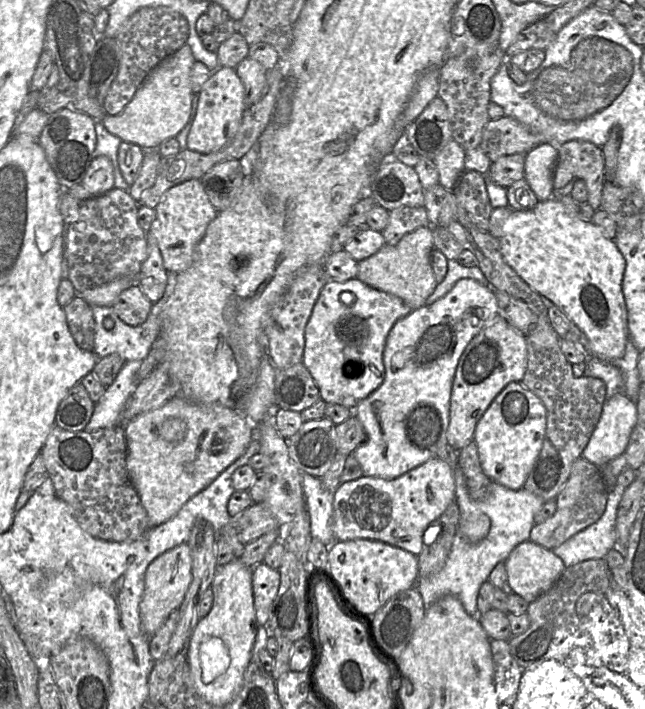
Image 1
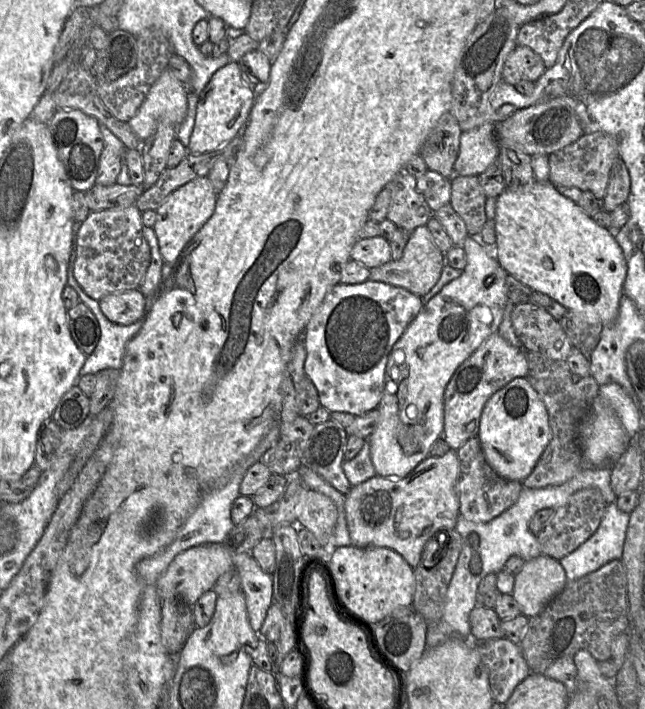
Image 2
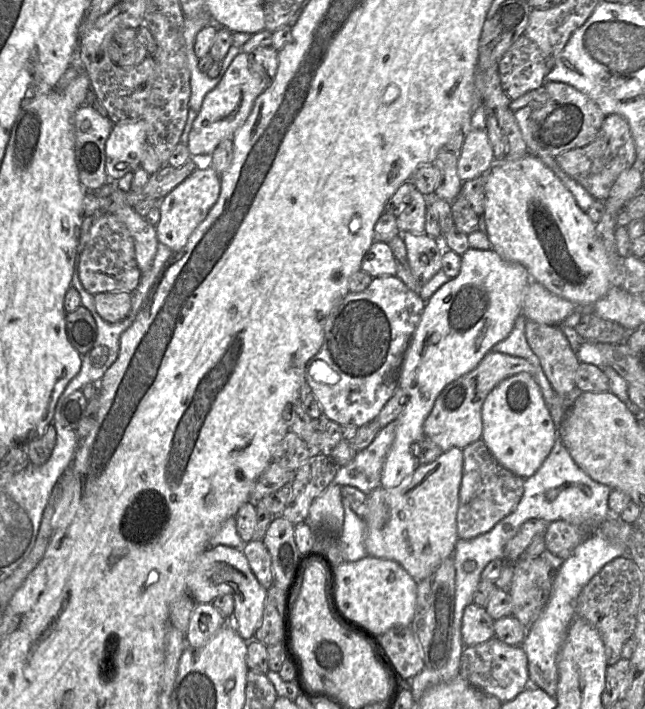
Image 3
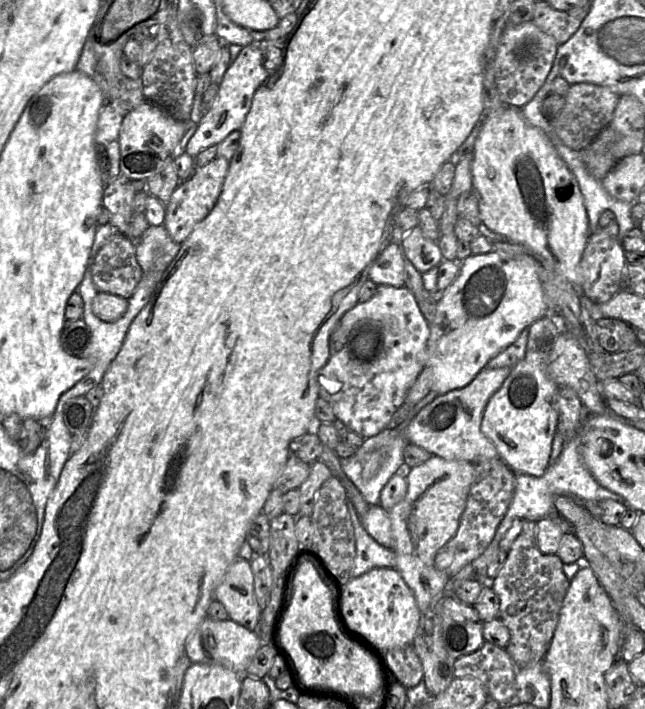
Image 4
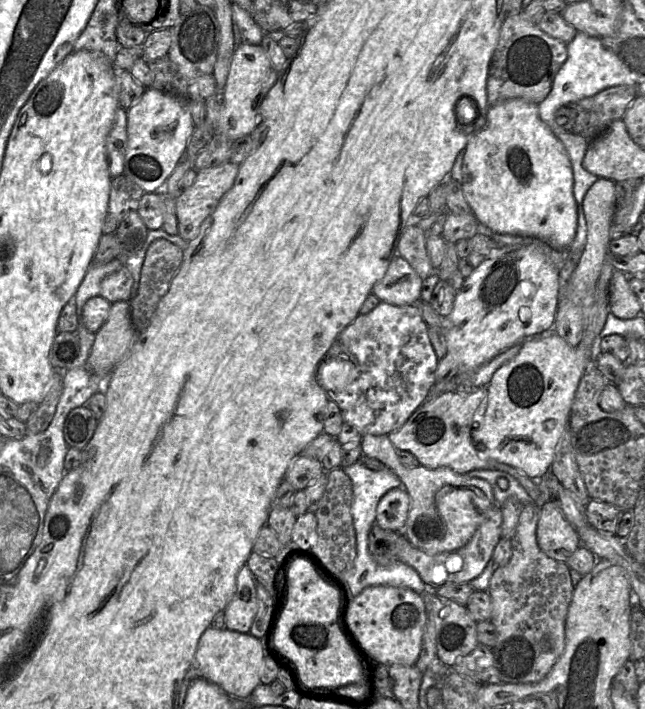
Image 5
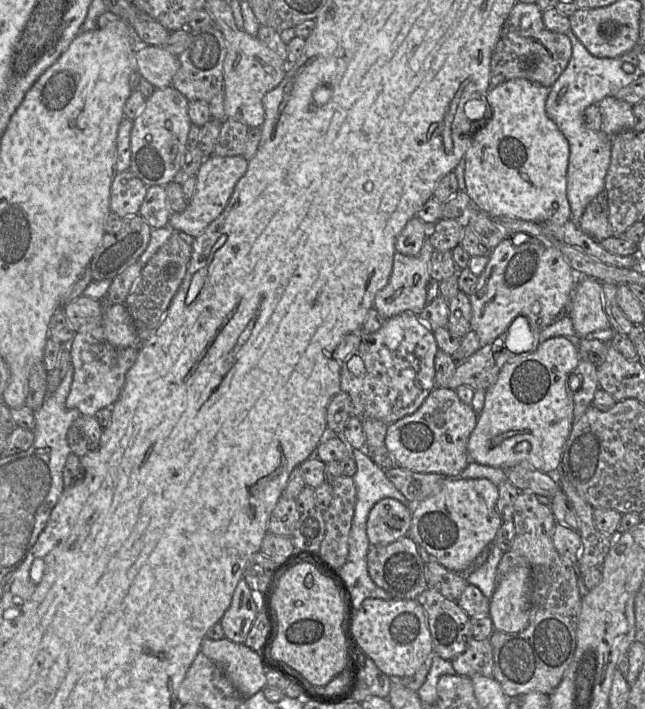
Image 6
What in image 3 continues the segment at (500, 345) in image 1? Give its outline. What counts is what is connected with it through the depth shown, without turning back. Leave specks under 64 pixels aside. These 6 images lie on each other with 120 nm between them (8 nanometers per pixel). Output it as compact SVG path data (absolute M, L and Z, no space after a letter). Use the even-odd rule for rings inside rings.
M489 351L470 372L444 387L425 419L423 430L426 438L437 444L443 452L452 447L460 449L482 438L482 405L489 392L502 380L526 372L531 376L535 368L524 358Z

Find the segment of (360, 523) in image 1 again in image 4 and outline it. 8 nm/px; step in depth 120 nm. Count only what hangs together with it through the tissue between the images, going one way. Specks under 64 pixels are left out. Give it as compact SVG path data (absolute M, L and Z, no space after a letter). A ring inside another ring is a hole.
M431 456L421 465L413 468L405 467L407 493L405 498L388 511L393 535L393 552L395 569L401 574L412 590L418 609L424 614L433 609L436 602L450 588L450 578L435 567L435 557L456 534L461 515L465 509L467 497L474 480L472 462L463 460L446 460L439 456Z

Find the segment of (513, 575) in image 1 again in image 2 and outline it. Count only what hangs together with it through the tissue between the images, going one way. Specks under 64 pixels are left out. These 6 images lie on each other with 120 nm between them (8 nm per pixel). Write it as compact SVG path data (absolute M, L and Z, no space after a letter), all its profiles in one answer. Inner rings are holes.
M541 554L525 561L515 575L512 596L528 618L539 614L566 586L565 570L554 558Z

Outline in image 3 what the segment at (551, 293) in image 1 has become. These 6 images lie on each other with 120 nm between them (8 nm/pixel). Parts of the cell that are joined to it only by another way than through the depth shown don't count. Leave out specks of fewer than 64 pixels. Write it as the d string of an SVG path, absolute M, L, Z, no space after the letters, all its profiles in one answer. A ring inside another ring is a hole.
M528 154L517 160L495 159L484 175L483 217L492 250L506 261L523 265L530 279L543 285L551 293L577 305L591 305L610 290L610 259L596 233L596 224L578 206L574 196L559 178L538 157Z

